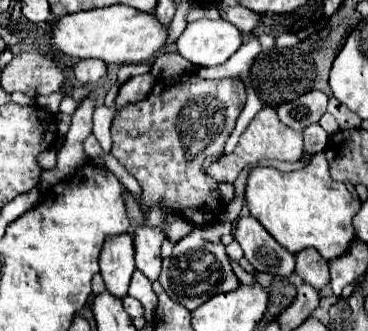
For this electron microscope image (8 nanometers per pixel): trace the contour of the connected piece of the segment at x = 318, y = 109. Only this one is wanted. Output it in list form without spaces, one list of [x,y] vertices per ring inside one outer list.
[[[313,90],[291,102],[279,106],[279,120],[293,130],[305,130],[309,124],[319,122],[327,108],[327,94]]]

